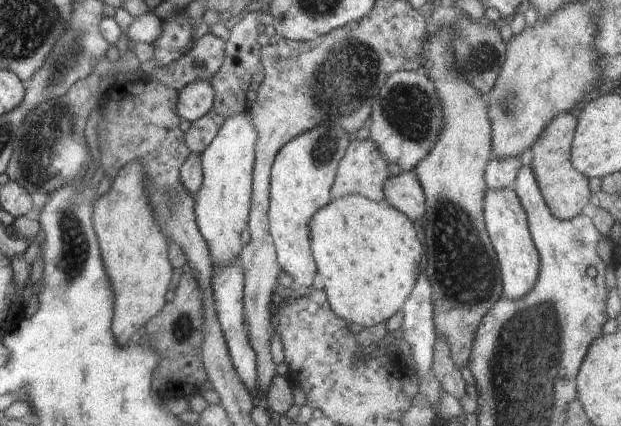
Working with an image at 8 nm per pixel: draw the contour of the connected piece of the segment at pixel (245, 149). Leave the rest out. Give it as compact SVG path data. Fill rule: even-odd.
M244 113L241 115L236 115L230 117L223 125L220 127L218 134L214 137L214 140L204 149L204 152L200 155L201 157L201 169L203 172L203 181L198 191L197 197L195 199L195 219L198 230L204 239L204 242L208 245L208 250L213 261L213 273L214 273L214 265L216 266L224 266L225 264L232 264L237 258L239 258L239 254L242 251L243 247L243 237L242 233L247 230L247 222L249 219L249 212L251 207L251 174L253 171L253 164L255 163L255 144L257 141L257 134L252 120L249 119L249 113Z

